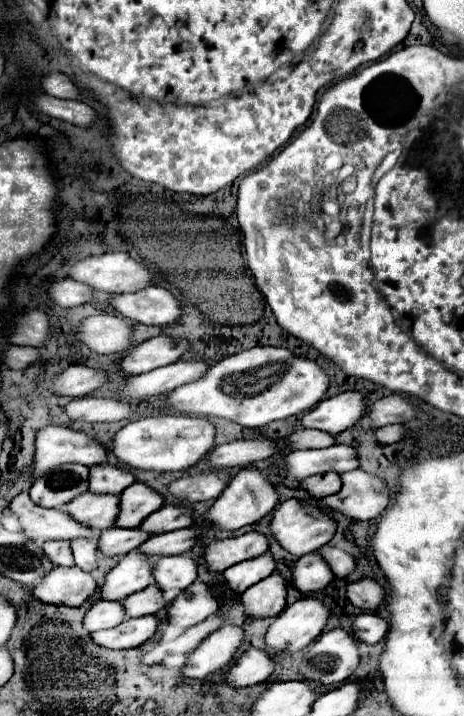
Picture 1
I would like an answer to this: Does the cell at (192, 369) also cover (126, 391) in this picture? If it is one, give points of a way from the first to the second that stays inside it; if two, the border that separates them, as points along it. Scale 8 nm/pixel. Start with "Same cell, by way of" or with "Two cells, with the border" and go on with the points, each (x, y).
Same cell, by way of (159, 379)

